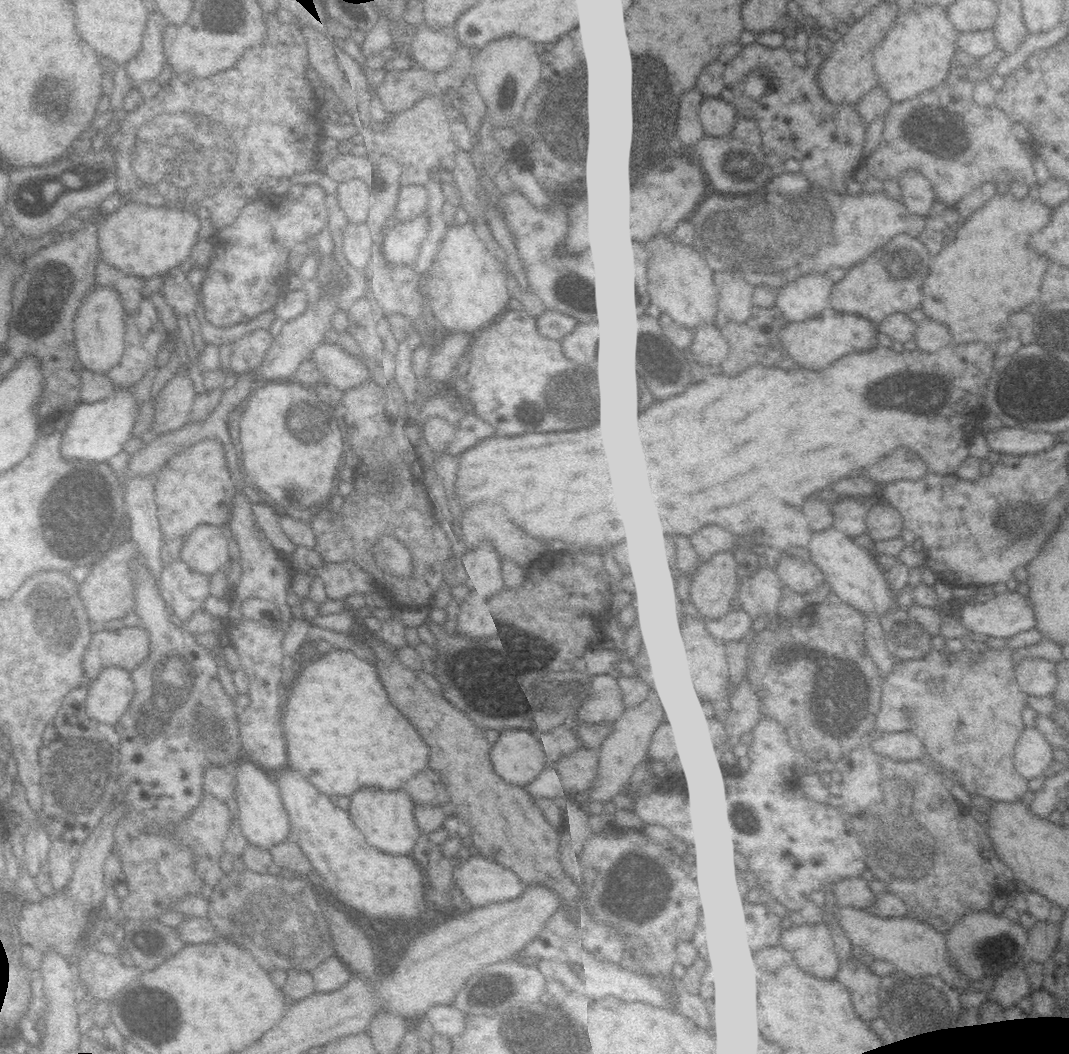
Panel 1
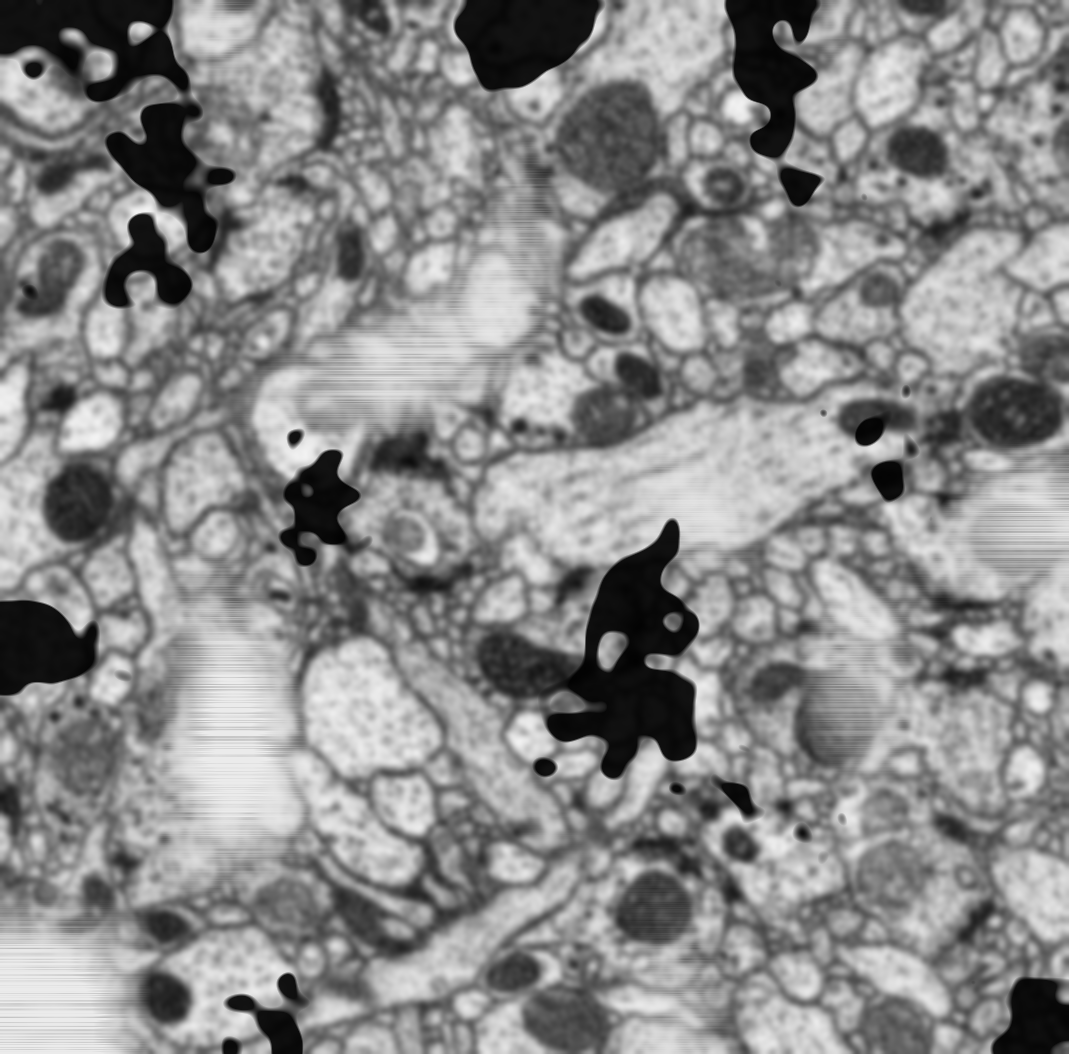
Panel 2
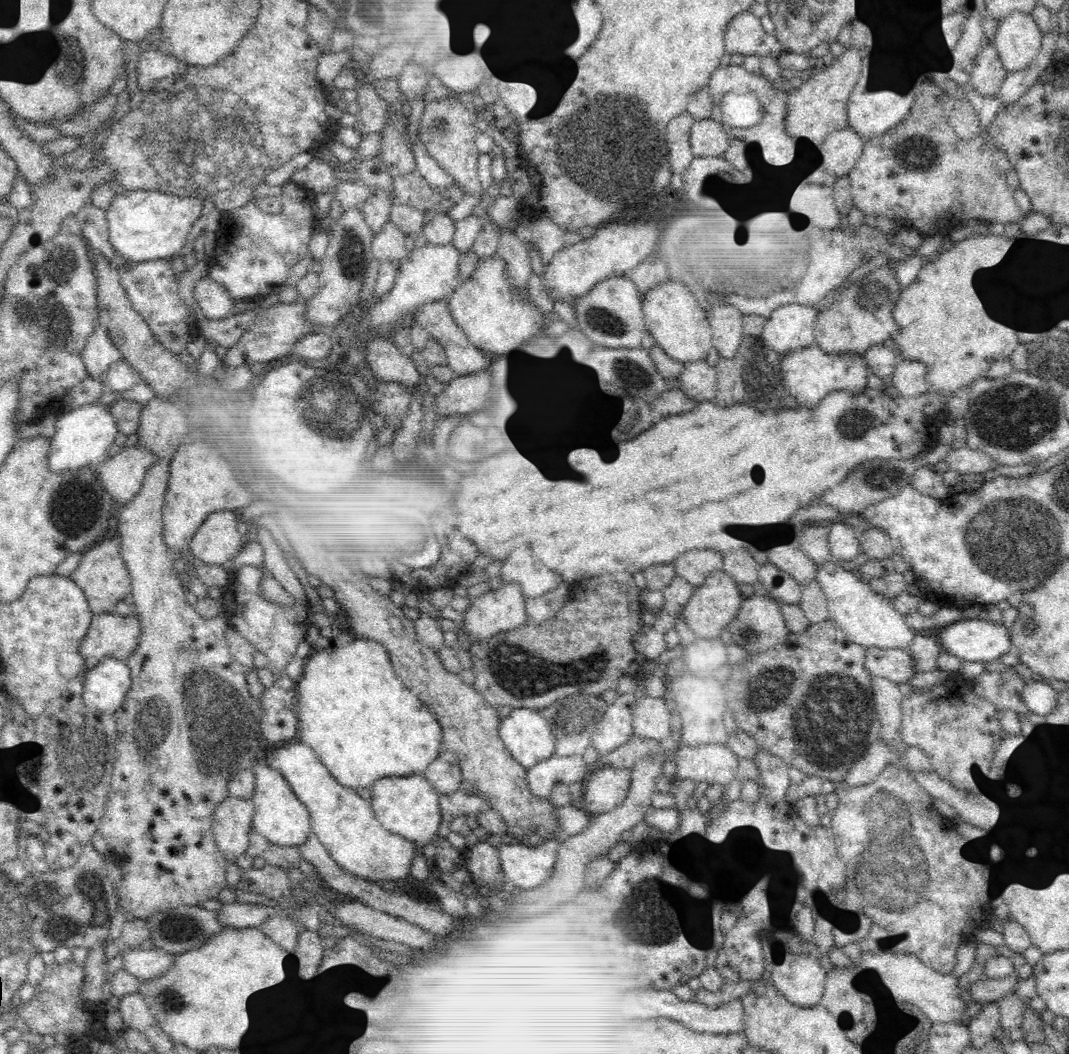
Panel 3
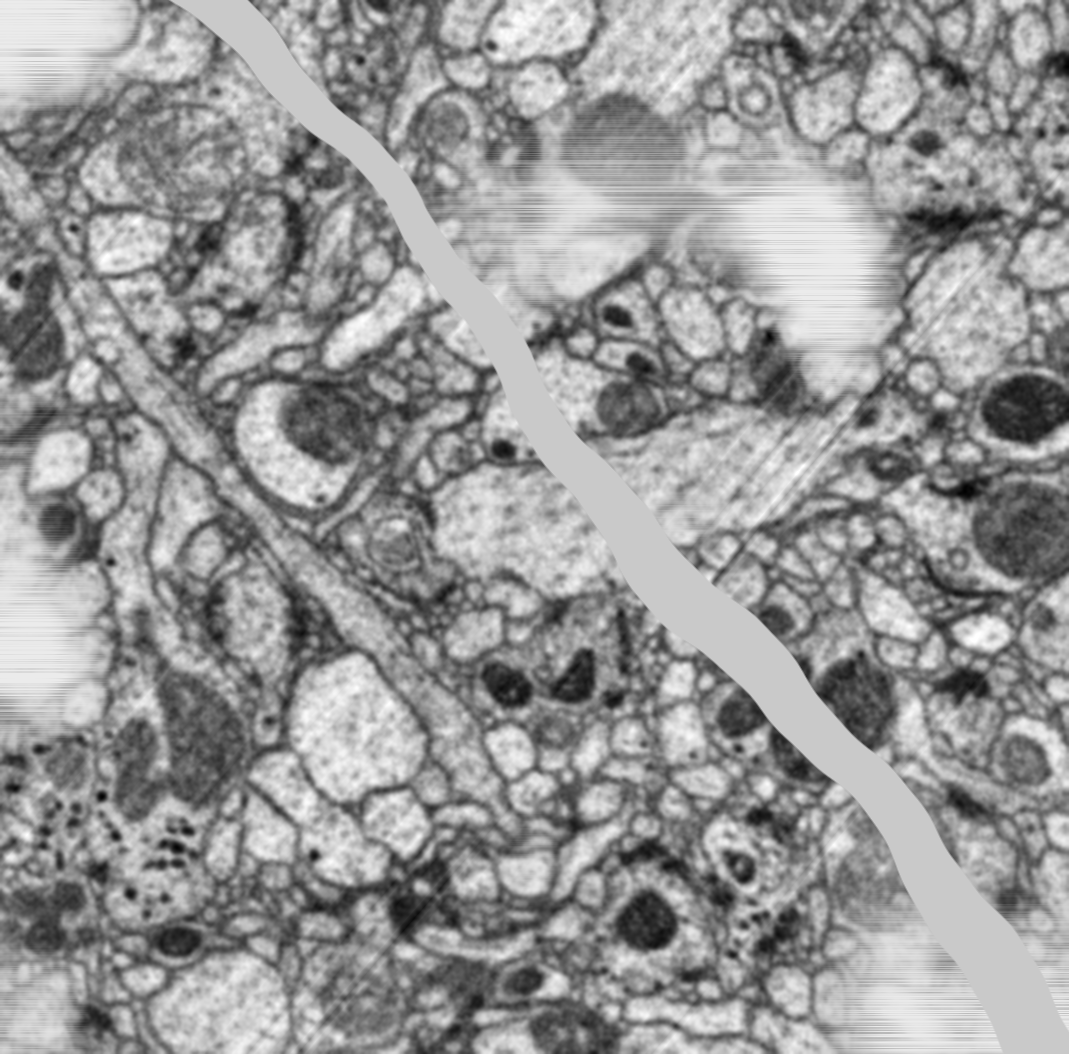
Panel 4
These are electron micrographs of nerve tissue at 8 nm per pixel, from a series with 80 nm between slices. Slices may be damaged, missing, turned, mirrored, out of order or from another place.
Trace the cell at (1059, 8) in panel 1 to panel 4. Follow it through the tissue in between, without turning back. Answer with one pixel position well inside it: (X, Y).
(1029, 39)

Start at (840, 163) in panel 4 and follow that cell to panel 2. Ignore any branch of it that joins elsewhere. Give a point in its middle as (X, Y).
(848, 140)

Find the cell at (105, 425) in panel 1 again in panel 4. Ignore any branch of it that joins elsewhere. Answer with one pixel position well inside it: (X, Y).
(59, 461)

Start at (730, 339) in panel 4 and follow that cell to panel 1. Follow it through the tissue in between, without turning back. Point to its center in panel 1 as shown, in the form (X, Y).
(736, 296)

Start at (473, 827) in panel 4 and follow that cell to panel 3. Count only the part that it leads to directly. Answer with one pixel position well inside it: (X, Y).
(459, 805)

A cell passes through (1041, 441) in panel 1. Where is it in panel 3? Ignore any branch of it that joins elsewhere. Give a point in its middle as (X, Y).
(963, 461)

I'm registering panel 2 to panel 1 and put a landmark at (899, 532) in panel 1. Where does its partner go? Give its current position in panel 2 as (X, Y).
(891, 551)

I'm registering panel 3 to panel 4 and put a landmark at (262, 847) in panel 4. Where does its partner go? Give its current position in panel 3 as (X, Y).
(277, 835)

